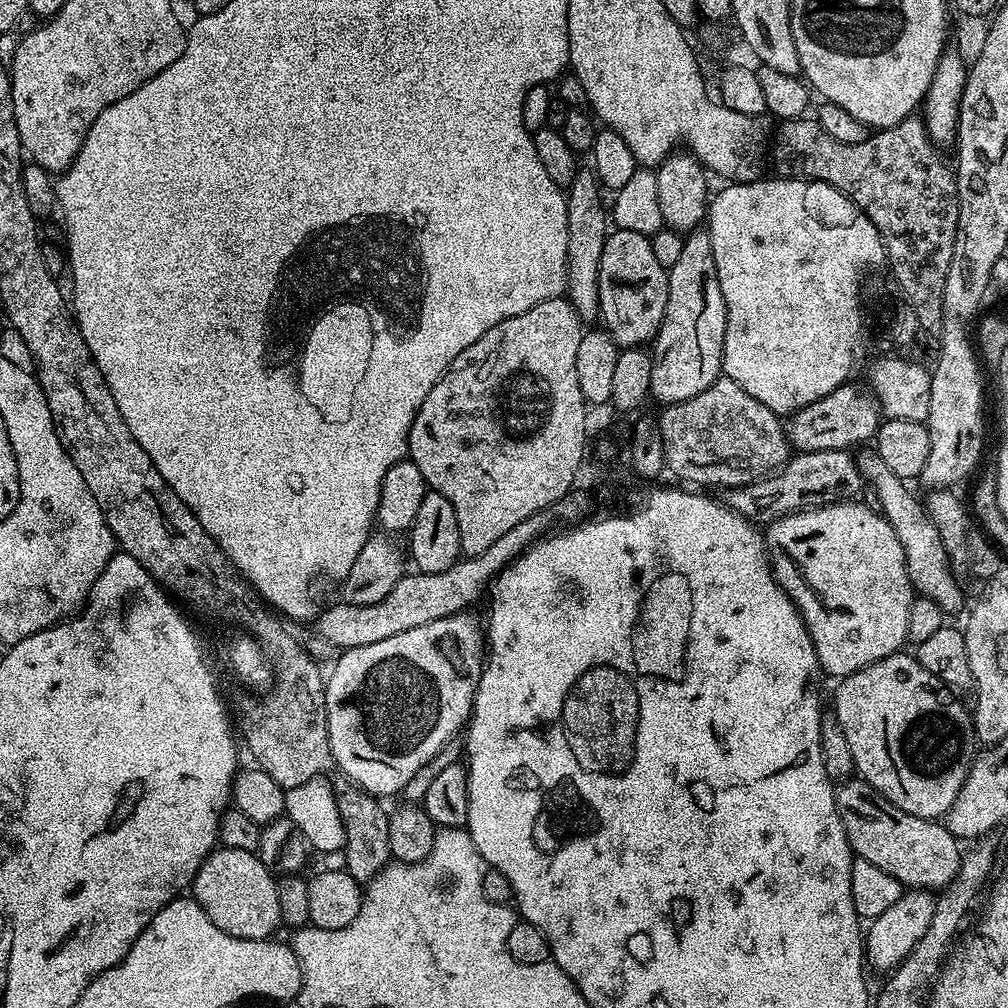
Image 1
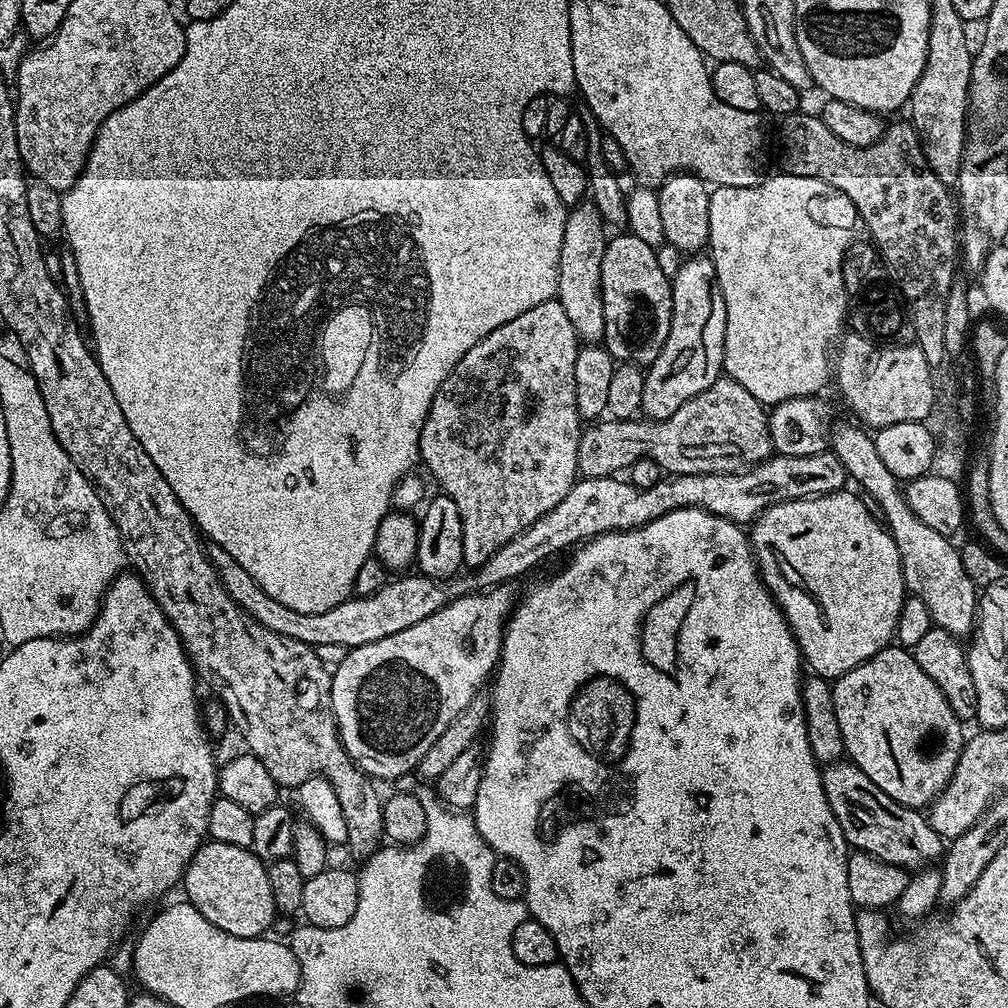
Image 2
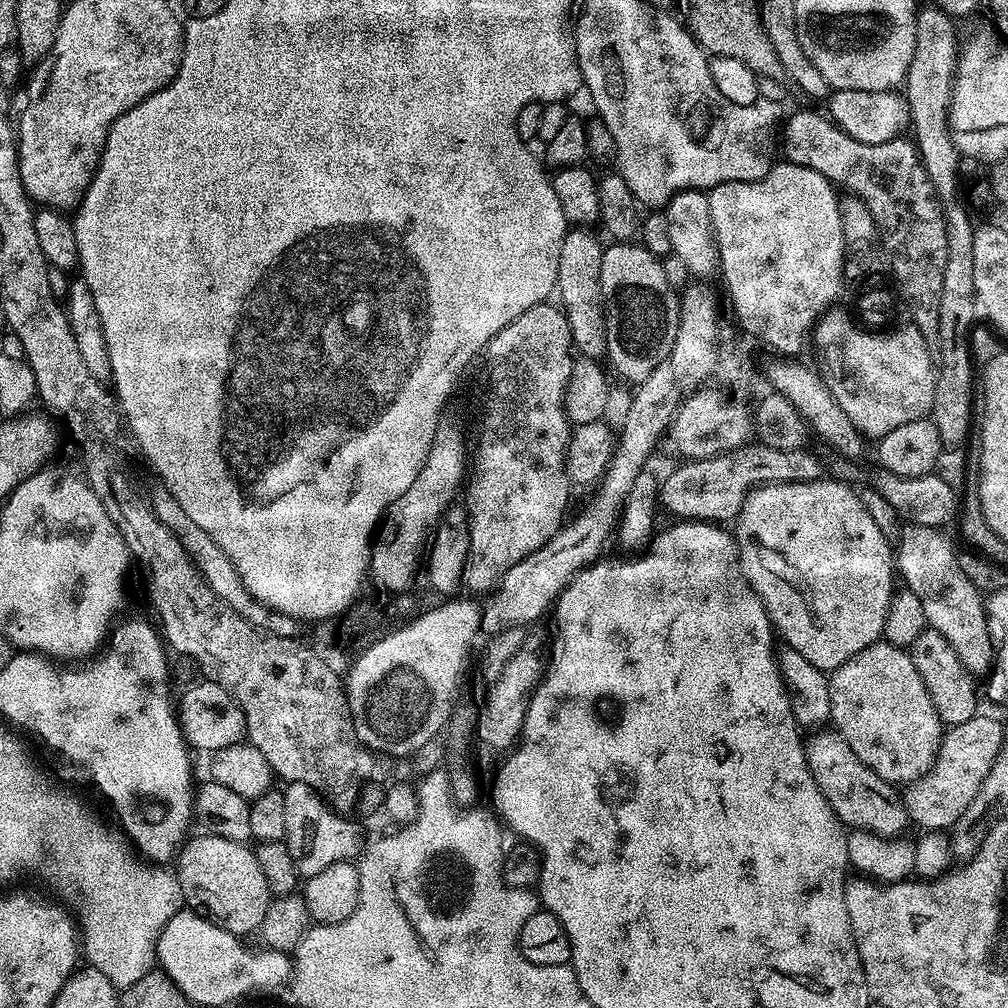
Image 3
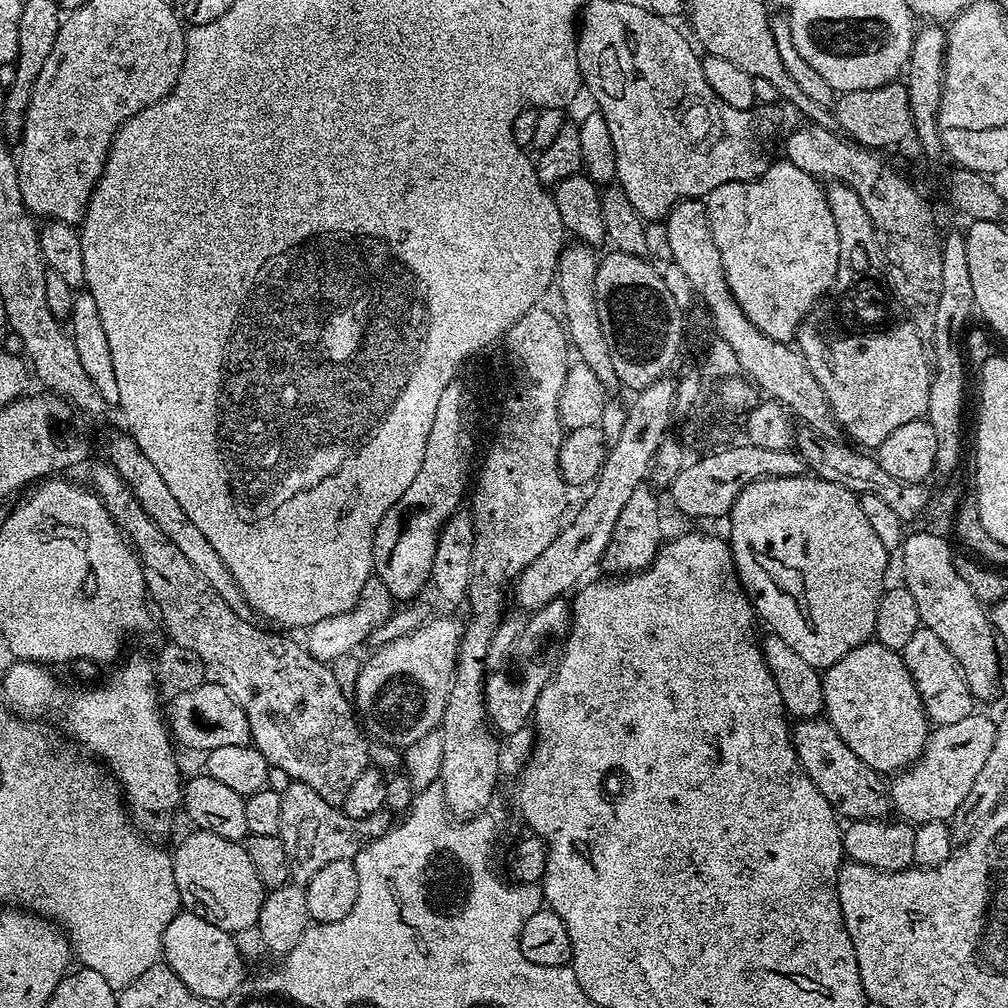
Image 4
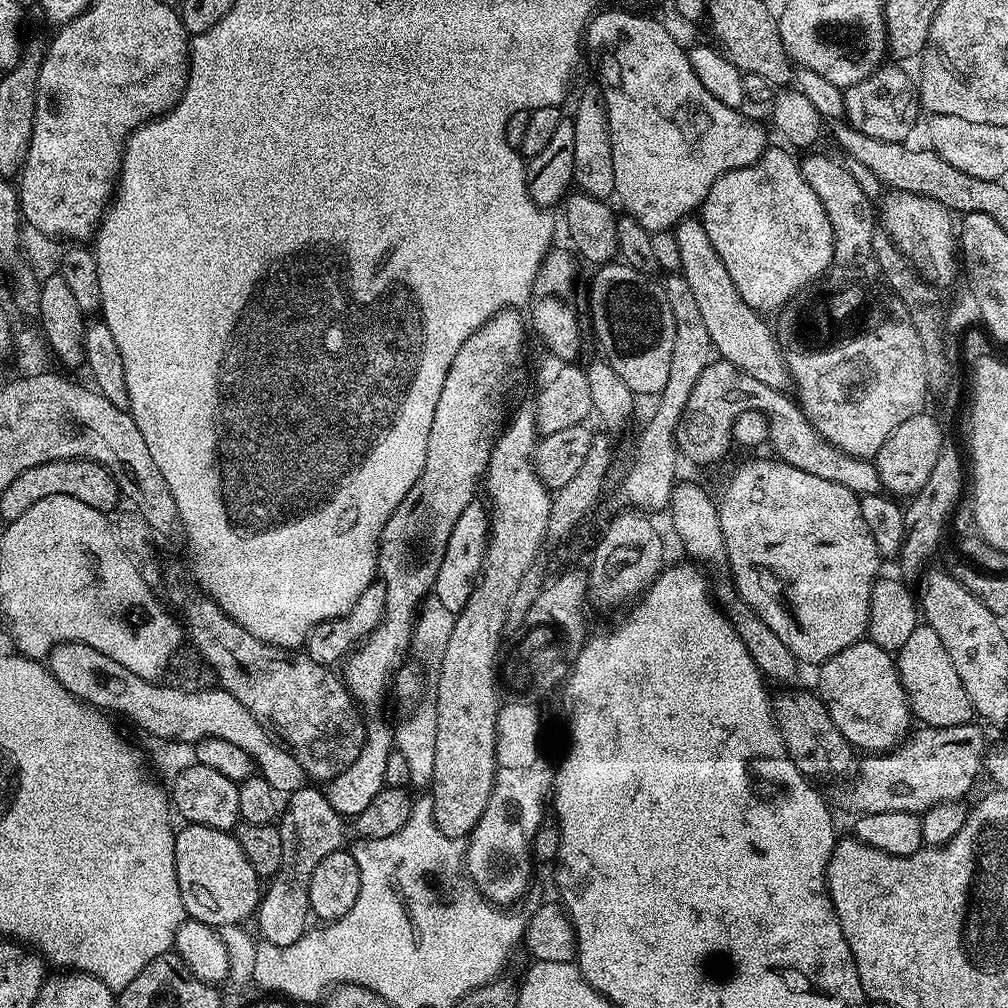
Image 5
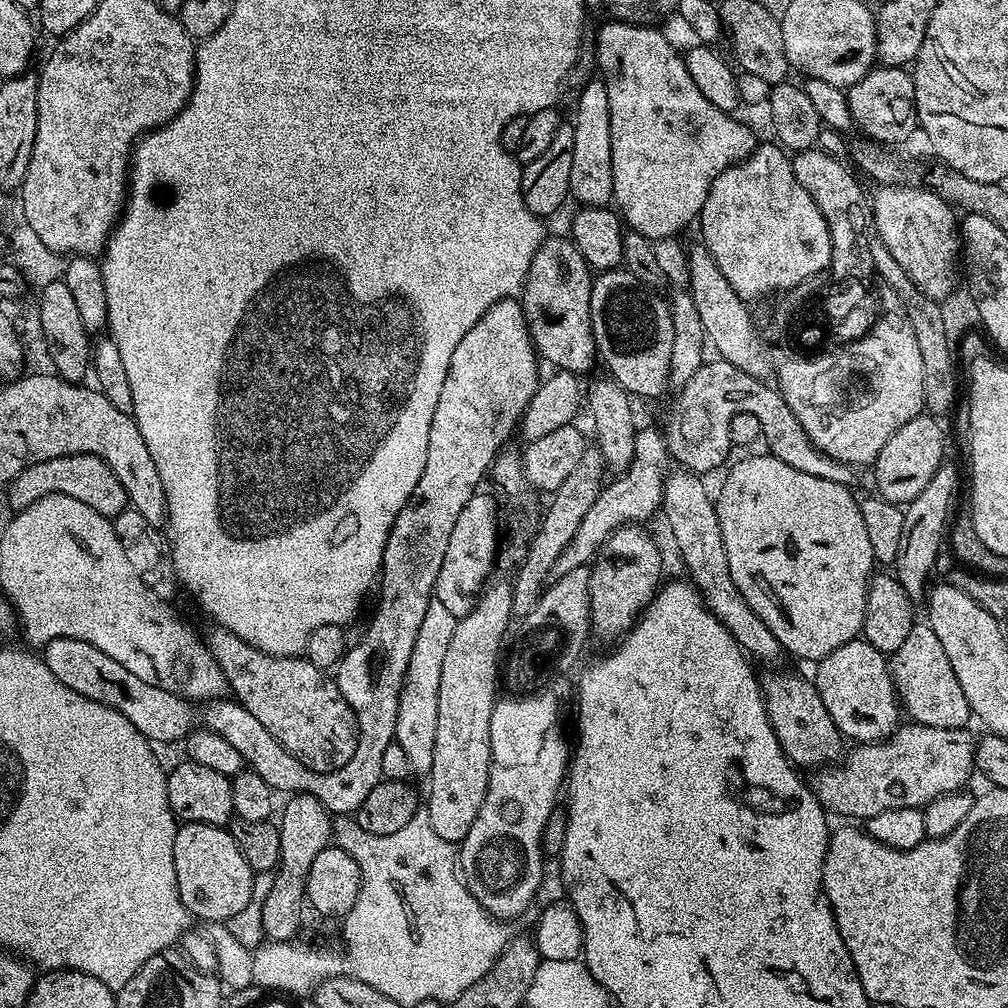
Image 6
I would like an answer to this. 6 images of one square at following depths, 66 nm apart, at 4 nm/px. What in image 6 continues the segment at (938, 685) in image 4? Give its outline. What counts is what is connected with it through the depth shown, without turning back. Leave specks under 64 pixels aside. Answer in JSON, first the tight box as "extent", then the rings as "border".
{"extent":[888,623,973,728],"border":[[[913,623],[910,634],[906,634],[906,642],[891,653],[888,669],[892,675],[892,685],[896,688],[897,701],[907,715],[908,712],[912,715],[909,717],[915,723],[939,728],[962,728],[969,723],[967,720],[973,719],[966,694],[962,694],[962,685],[950,666],[950,658],[946,658],[942,641],[935,636],[928,623]]]}

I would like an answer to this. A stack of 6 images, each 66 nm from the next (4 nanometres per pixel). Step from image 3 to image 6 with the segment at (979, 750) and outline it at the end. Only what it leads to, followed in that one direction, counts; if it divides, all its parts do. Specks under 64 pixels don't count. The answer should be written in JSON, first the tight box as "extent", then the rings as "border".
{"extent":[810,722,976,822],"border":[[[904,722],[897,727],[896,731],[886,740],[878,740],[875,744],[860,744],[859,746],[847,753],[835,766],[825,766],[815,773],[816,776],[810,780],[812,792],[818,798],[818,802],[829,812],[837,812],[840,816],[853,816],[853,821],[866,822],[874,814],[882,814],[882,810],[894,810],[895,808],[919,808],[923,809],[925,804],[934,802],[942,794],[961,791],[968,780],[968,775],[973,775],[974,765],[976,763],[976,740],[974,736],[968,733],[967,727],[962,728],[939,728],[938,726],[926,726],[915,722]]]}

